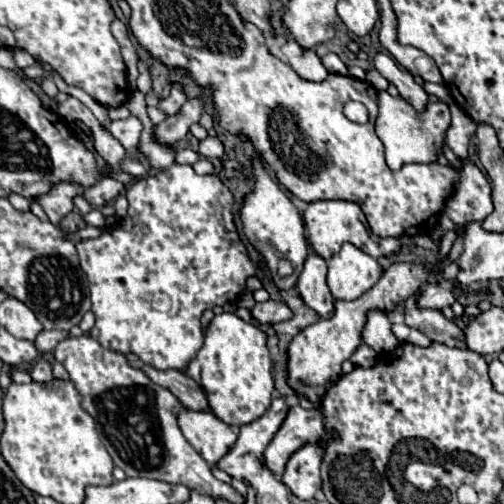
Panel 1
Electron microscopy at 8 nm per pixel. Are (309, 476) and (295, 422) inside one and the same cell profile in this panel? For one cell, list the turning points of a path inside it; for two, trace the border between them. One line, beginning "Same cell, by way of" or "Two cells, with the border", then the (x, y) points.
Two cells, with the border (280, 478), (284, 474), (290, 455), (300, 449), (304, 443), (321, 442), (321, 446), (324, 447)

